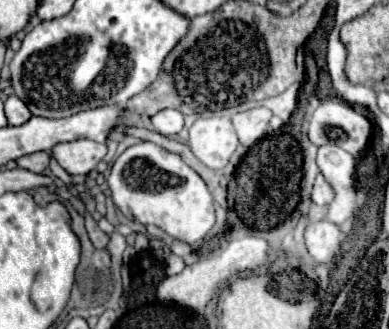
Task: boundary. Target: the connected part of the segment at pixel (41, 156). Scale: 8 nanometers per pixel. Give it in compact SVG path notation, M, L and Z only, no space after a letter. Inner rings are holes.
M34 152L34 154L22 156L22 158L16 160L18 168L24 168L24 170L30 170L30 172L36 172L36 174L42 174L48 168L48 162L50 162L48 152Z

